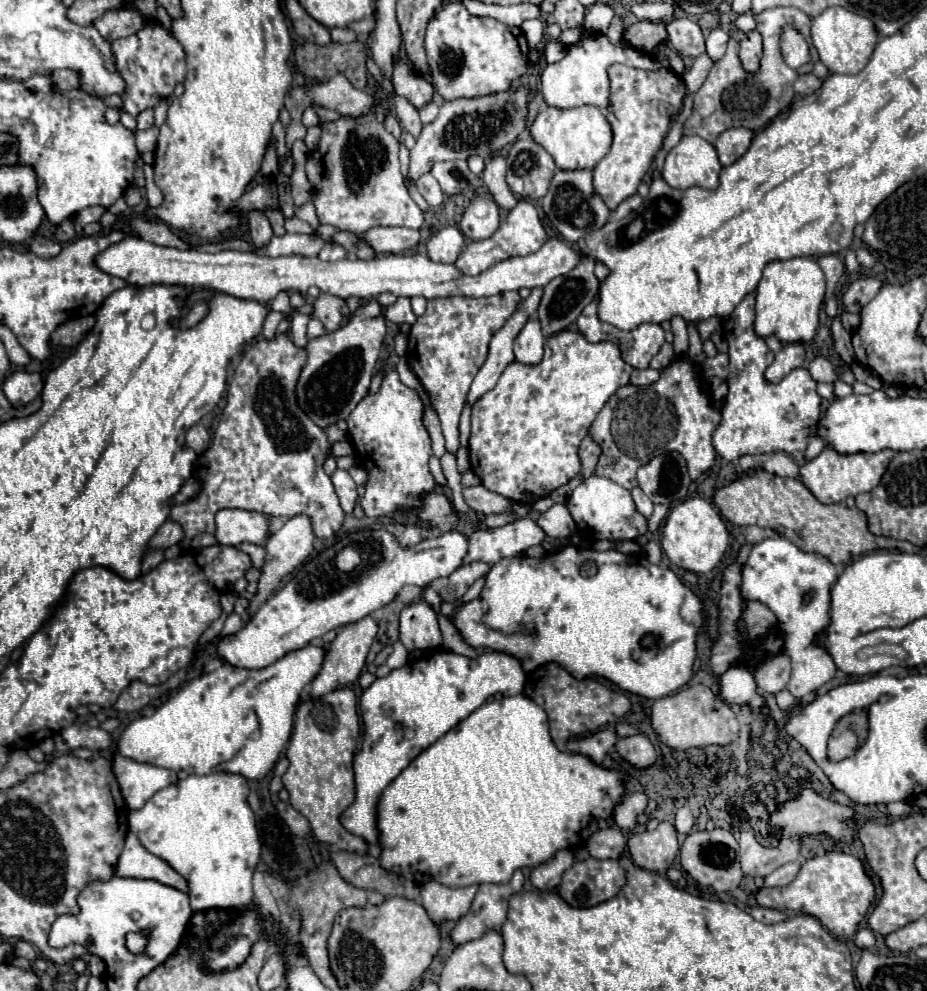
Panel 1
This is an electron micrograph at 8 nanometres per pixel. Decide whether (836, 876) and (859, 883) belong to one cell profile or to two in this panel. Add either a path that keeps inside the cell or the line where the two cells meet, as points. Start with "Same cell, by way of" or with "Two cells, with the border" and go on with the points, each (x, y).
Same cell, by way of (847, 874)

